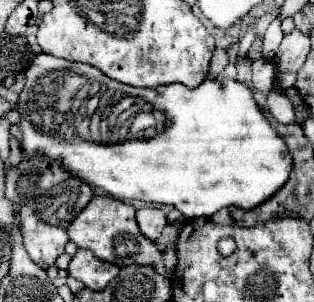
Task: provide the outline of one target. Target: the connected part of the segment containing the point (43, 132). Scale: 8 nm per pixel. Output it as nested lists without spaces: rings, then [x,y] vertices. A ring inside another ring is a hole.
[[[73,64],[73,70],[87,74],[87,78],[99,78],[99,82],[111,86],[111,92],[121,92],[123,96],[141,98],[151,104],[153,112],[159,114],[159,118],[163,116],[161,132],[149,140],[133,138],[131,142],[119,142],[119,146],[95,146],[95,142],[83,142],[79,136],[71,136],[71,142],[63,142],[63,136],[57,134],[59,124],[67,122],[73,108],[65,104],[67,96],[43,96],[43,74],[35,74],[26,78],[25,90],[17,104],[23,116],[19,122],[23,150],[29,156],[45,154],[49,158],[63,158],[63,166],[71,170],[71,174],[91,186],[103,188],[119,200],[169,204],[189,220],[209,218],[227,206],[239,206],[243,210],[259,206],[259,202],[271,198],[271,194],[281,190],[283,182],[287,182],[291,152],[261,114],[251,88],[243,82],[207,78],[197,88],[169,84],[149,90],[119,84],[89,64]],[[45,100],[53,104],[55,110],[45,110]]]

